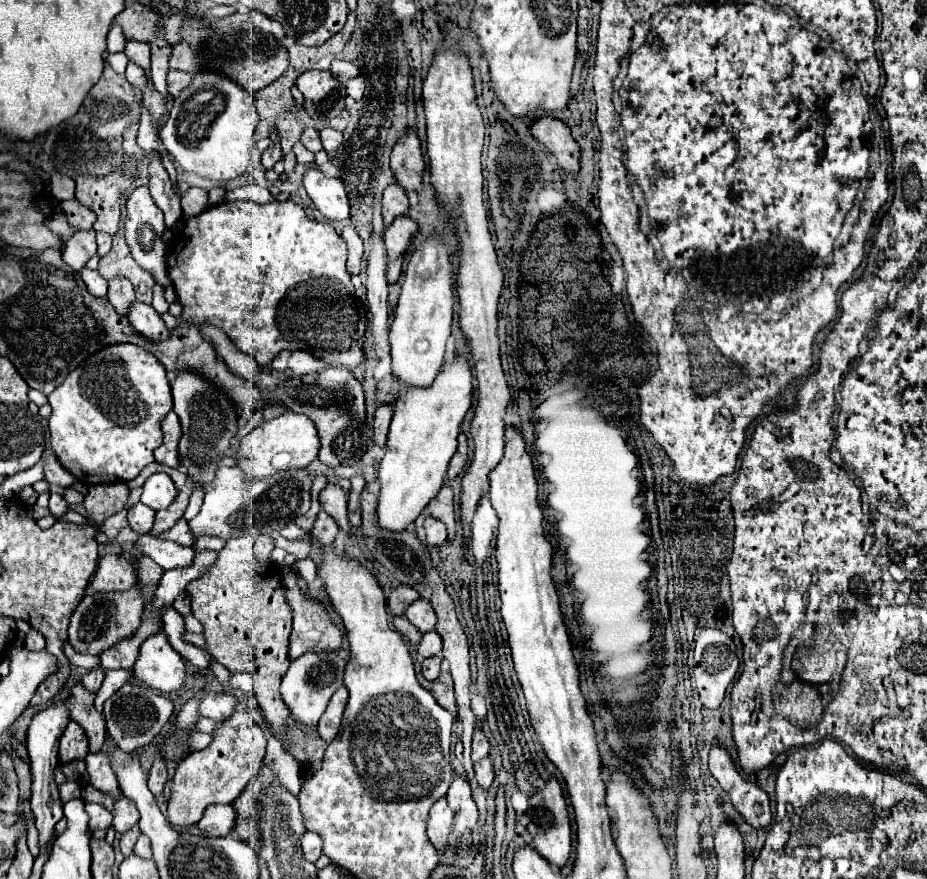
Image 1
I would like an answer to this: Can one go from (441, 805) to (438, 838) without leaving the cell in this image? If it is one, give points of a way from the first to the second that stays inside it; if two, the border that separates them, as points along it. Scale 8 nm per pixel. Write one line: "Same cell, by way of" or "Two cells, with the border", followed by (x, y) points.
Same cell, by way of (439, 822)

